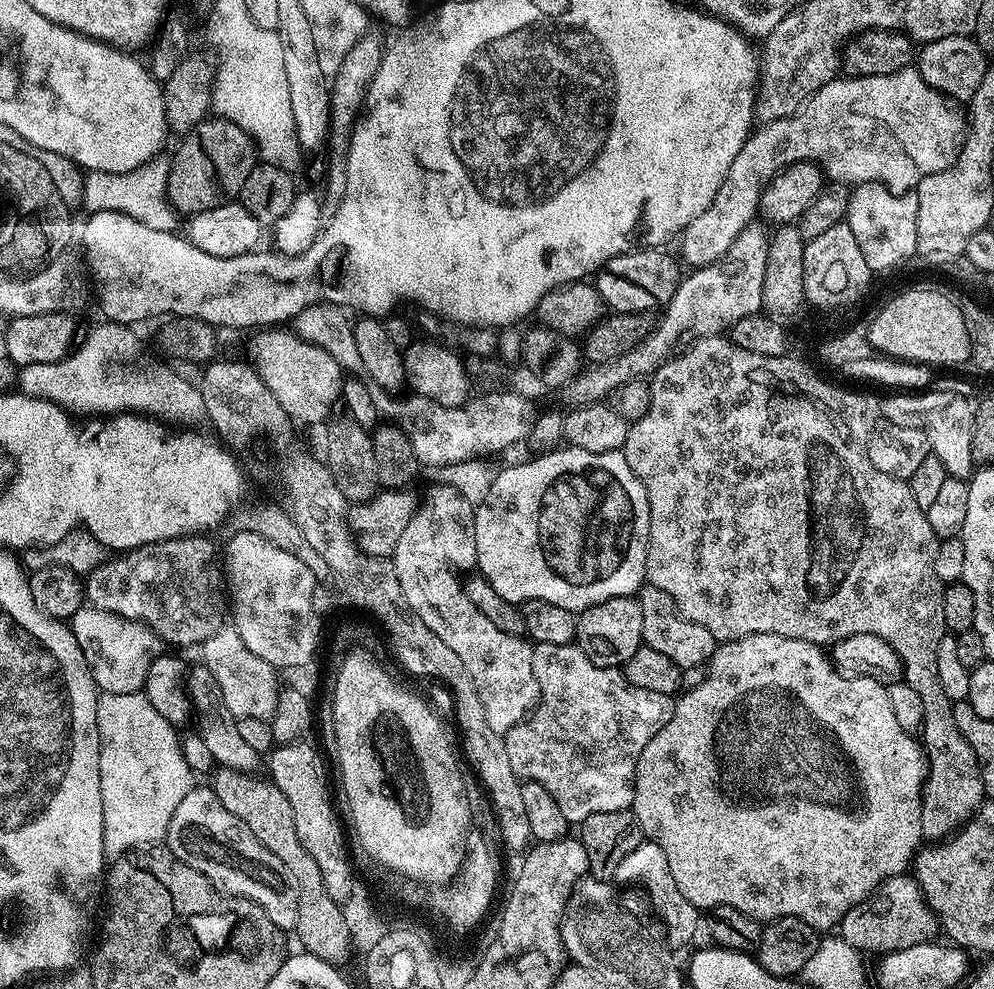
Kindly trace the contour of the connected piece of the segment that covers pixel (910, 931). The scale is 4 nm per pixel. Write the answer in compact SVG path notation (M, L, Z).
M911 875L890 876L886 882L882 882L867 898L858 906L854 906L848 911L838 925L838 935L840 939L850 942L861 954L876 952L883 954L894 950L906 950L906 946L918 946L935 941L938 936L938 921L932 913L932 907L924 901L924 895L920 892L920 887L916 885L915 879Z

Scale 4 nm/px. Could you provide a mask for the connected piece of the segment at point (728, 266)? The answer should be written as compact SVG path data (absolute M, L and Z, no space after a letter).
M753 222L744 228L742 234L738 234L736 244L730 246L728 255L724 259L715 260L704 268L697 268L690 272L690 276L685 275L681 279L678 290L674 290L674 298L670 298L670 302L663 305L664 317L653 323L652 331L646 334L646 338L642 338L642 342L638 342L638 346L634 346L634 350L626 350L626 354L622 354L622 358L614 358L610 362L581 367L580 373L566 385L566 393L568 392L569 398L573 400L571 403L579 406L607 401L616 393L618 386L634 384L651 377L652 373L659 370L665 362L671 360L676 353L683 352L695 340L727 333L734 326L734 322L747 316L757 315L764 306L762 284L766 282L766 260L770 239L769 233L767 231L764 233L758 225L759 223Z

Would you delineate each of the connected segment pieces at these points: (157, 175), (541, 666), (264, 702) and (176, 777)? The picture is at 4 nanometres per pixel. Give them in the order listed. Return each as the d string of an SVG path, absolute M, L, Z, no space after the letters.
M161 154L151 160L149 164L143 164L141 168L135 168L129 172L88 172L84 178L83 207L88 207L89 213L93 212L121 212L130 218L138 218L138 222L146 222L146 226L154 226L154 230L166 230L176 232L176 219L178 213L168 200L168 175L172 170L172 156Z
M575 643L563 644L562 646L536 644L532 649L532 665L534 666L534 678L540 687L538 707L531 719L516 725L504 737L506 754L510 754L510 766L514 770L514 774L520 777L521 781L544 786L550 792L550 797L554 798L558 804L558 809L562 810L562 814L565 815L569 825L572 826L578 826L583 820L590 818L590 814L610 814L611 812L631 809L636 786L638 760L642 758L642 750L646 750L646 744L650 742L650 738L654 738L654 734L658 734L658 730L662 730L662 726L666 726L666 722L670 722L670 718L674 714L673 697L666 694L654 694L654 690L642 690L642 686L634 686L624 677L620 668L598 667L594 662L590 662L590 658L586 658L586 654Z
M225 626L218 630L209 640L202 645L204 651L204 664L207 675L216 681L218 700L224 703L226 711L232 718L258 718L268 720L276 708L277 673L271 664L262 662L258 654L254 654L244 645L242 638L236 633L235 627Z
M143 691L130 694L103 693L96 702L96 721L100 739L100 777L102 778L102 822L104 823L104 855L108 858L126 852L156 846L168 835L170 818L178 810L178 802L194 787L194 773L183 758L177 729L154 706Z

